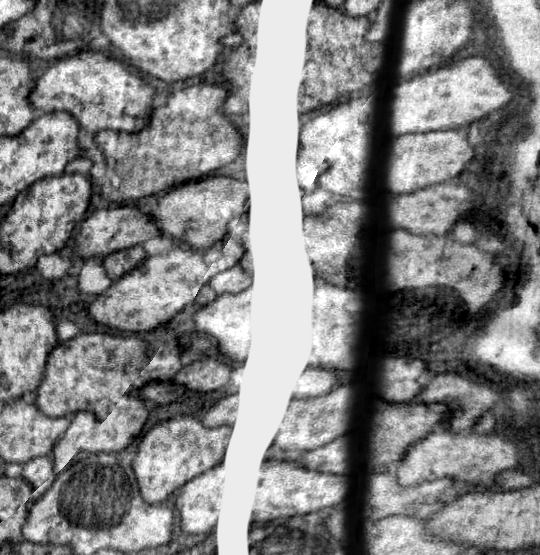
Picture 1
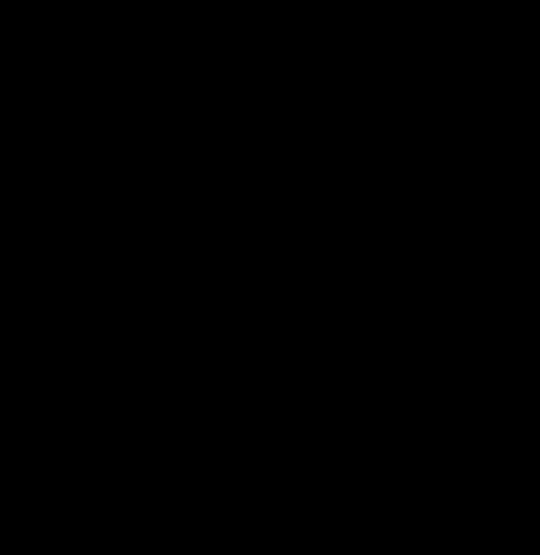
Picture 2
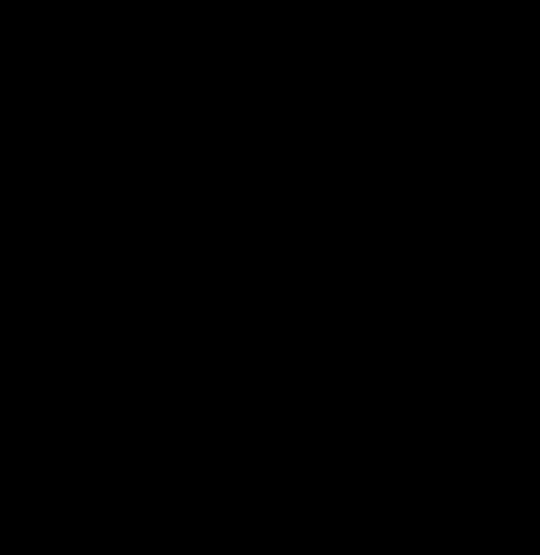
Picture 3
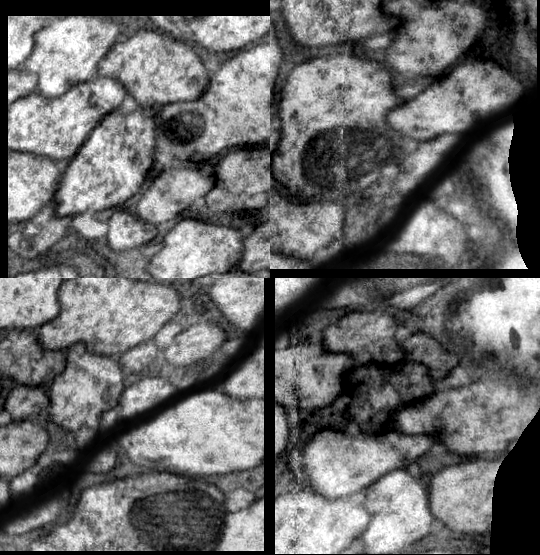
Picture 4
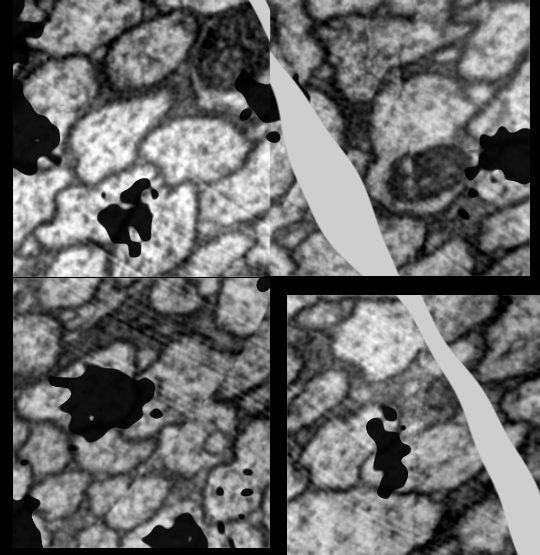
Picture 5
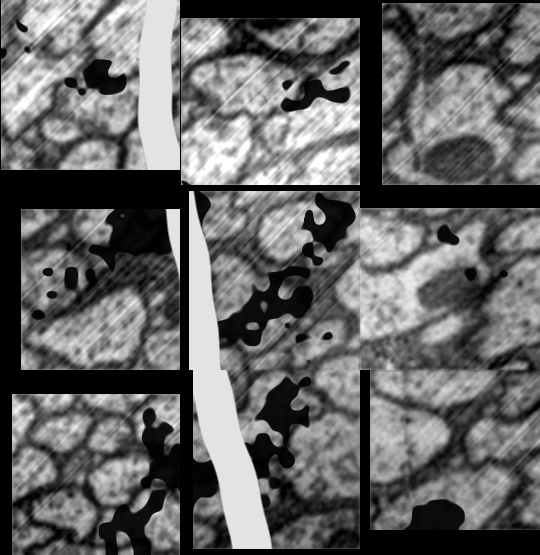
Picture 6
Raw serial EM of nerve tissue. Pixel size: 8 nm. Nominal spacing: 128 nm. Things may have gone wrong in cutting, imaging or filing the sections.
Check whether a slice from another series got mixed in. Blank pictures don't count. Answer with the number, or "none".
none

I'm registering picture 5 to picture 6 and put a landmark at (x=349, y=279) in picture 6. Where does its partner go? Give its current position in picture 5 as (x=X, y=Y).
(x=368, y=320)

